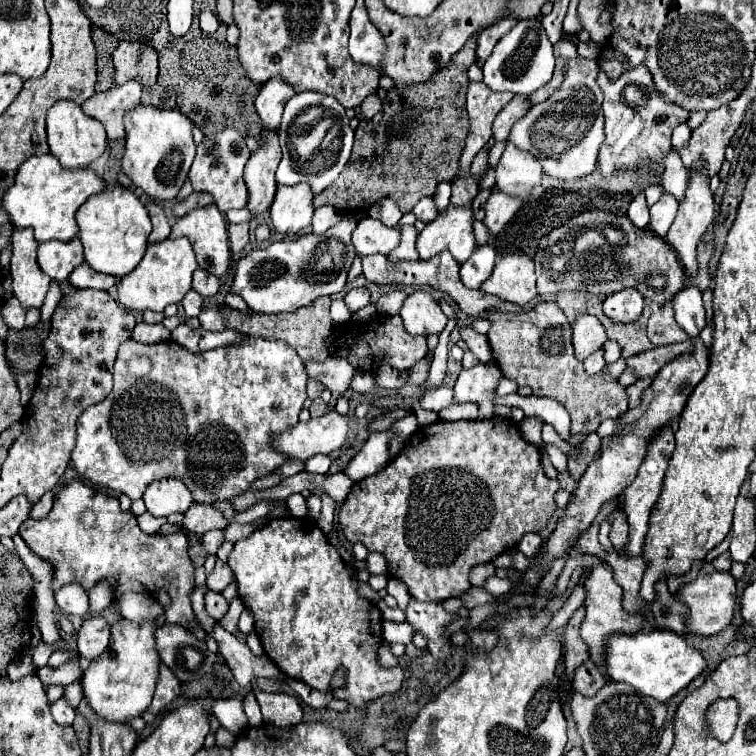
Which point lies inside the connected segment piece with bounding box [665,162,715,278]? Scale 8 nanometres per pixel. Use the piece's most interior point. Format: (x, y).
(696, 212)

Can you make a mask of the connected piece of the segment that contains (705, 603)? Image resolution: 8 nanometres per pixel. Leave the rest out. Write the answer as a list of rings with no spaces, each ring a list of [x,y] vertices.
[[[705,564],[697,576],[697,580],[681,586],[675,594],[679,602],[683,602],[689,612],[687,612],[687,630],[697,636],[713,636],[721,632],[725,626],[731,624],[735,604],[737,604],[737,586],[735,578],[729,572],[719,572],[713,568],[713,564]]]

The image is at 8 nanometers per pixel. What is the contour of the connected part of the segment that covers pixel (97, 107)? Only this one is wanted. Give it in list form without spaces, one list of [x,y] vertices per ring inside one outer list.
[[[131,80],[125,86],[113,86],[107,92],[93,94],[89,100],[81,104],[83,112],[107,128],[109,140],[125,138],[123,116],[139,104],[141,98],[141,82]]]

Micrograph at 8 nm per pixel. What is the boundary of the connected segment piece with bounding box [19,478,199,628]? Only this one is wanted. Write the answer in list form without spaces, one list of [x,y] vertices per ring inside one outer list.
[[[71,478],[57,492],[51,512],[41,520],[27,518],[21,524],[19,534],[33,554],[53,562],[53,592],[73,582],[85,590],[105,582],[113,594],[113,606],[117,608],[117,600],[125,592],[155,596],[159,590],[165,590],[171,598],[165,606],[165,622],[181,624],[185,628],[199,624],[189,600],[195,588],[195,566],[187,554],[189,540],[183,530],[167,536],[161,532],[145,534],[137,526],[137,516],[131,510],[123,512],[115,496],[89,486],[79,478]]]

